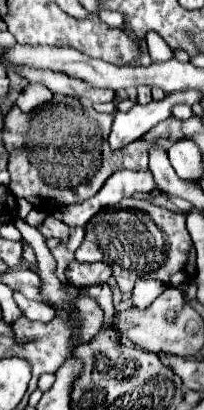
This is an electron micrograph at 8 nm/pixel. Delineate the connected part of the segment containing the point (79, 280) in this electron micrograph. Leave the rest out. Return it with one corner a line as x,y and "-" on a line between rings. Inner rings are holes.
70,262
66,268
66,278
72,286
84,288
92,284
102,284
112,276
112,268
106,262
96,262
96,264
82,264
82,262

